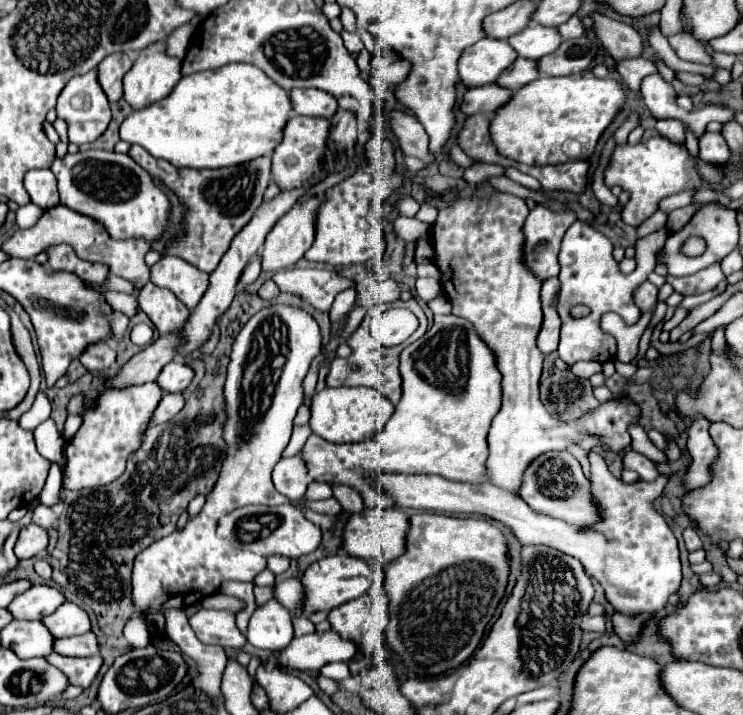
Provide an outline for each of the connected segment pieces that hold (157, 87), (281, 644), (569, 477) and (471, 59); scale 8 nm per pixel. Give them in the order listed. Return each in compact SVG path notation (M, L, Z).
M166 43L150 45L124 77L124 99L132 109L144 109L168 97L180 79L180 59L166 55Z
M276 599L266 601L252 613L248 625L248 641L256 649L280 651L288 647L292 637L294 629L290 611L282 607Z
M548 451L536 457L524 471L518 495L538 513L560 517L572 525L592 525L600 519L600 509L592 503L590 481L584 477L580 463L568 451Z
M484 37L468 47L458 63L458 73L464 85L480 87L494 83L504 69L516 61L518 53L502 39Z

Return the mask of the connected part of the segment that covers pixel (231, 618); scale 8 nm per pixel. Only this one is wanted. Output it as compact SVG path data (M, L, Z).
M200 609L190 617L190 627L196 637L208 645L220 645L224 649L242 649L246 637L236 627L236 613L218 609Z

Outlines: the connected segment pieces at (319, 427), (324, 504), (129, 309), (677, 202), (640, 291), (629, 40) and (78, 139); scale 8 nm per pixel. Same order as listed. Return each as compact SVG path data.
M326 387L312 397L310 429L330 443L356 443L376 435L390 419L394 405L372 387Z
M333 496L318 501L300 501L300 505L302 507L308 507L313 511L318 511L318 513L326 513L326 515L338 515L340 511L342 511L342 507L340 507L340 503L338 503L337 499Z
M108 291L108 293L106 293L106 299L108 299L108 303L110 303L116 311L120 311L120 313L128 315L130 319L132 319L132 315L136 315L136 311L138 311L138 301L136 301L136 295Z
M684 191L680 195L672 195L672 197L668 197L668 199L664 199L660 203L660 211L670 213L670 211L674 211L678 207L686 207L686 205L690 205L694 201L692 197L694 197L694 191Z
M645 281L634 292L633 299L640 311L646 313L646 311L655 309L657 296L658 289L649 281Z
M594 13L592 19L594 19L594 31L598 39L602 41L604 49L614 57L614 61L634 59L642 55L644 39L634 27L608 19L600 13Z
M92 69L80 77L72 77L68 85L62 89L56 105L58 117L68 123L68 139L74 145L86 145L96 141L108 127L112 115L110 115L110 105L106 99L106 93L100 89L98 83L98 71Z

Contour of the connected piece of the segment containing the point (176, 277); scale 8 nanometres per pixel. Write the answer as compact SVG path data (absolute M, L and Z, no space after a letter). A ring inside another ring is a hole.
M162 257L150 267L150 281L158 287L170 289L190 311L200 303L204 289L208 289L208 273L180 257Z

